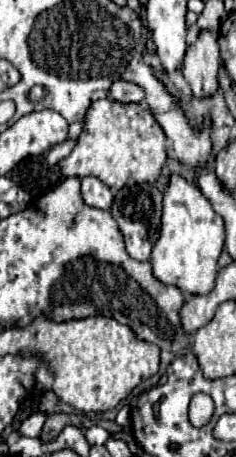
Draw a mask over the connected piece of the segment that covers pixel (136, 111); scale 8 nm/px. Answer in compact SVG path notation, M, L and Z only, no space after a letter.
M100 99L90 105L86 127L80 133L74 151L60 161L60 167L64 177L98 177L110 189L122 189L126 185L158 181L166 159L166 135L150 111L144 111L138 103L124 105Z

